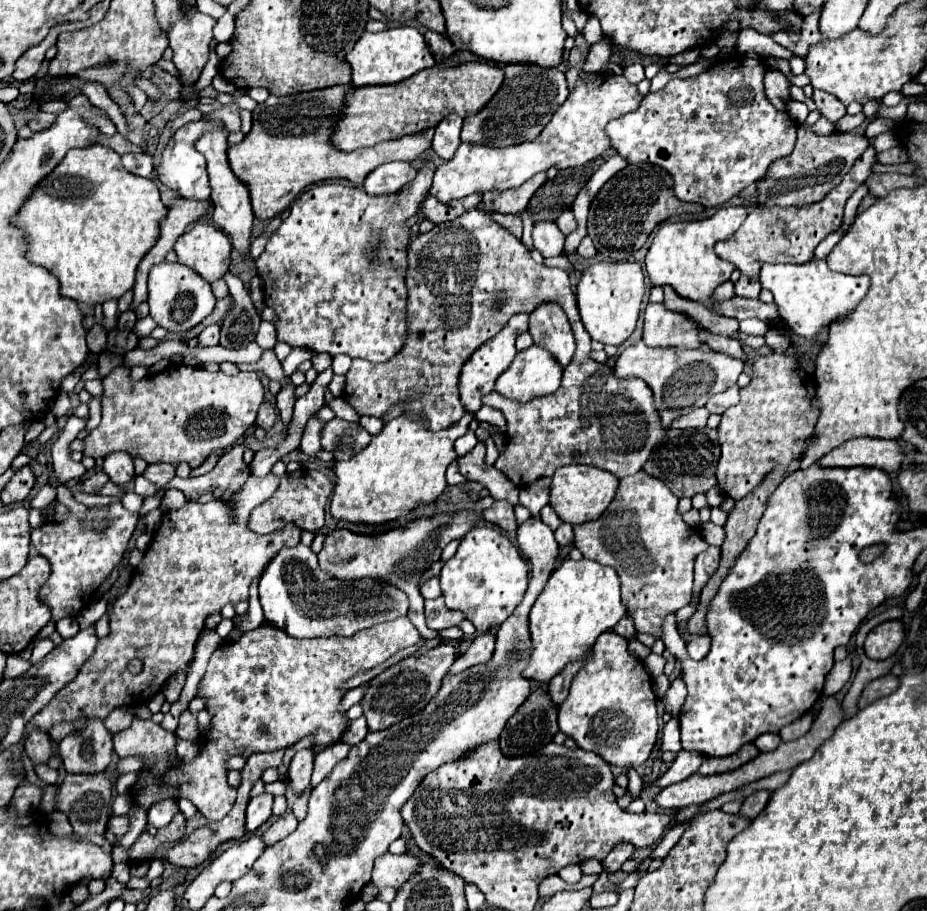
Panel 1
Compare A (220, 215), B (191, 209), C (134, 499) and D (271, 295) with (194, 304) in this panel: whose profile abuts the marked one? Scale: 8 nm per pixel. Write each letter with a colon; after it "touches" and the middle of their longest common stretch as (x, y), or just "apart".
A: apart
B: touches (147, 277)
C: apart
D: apart

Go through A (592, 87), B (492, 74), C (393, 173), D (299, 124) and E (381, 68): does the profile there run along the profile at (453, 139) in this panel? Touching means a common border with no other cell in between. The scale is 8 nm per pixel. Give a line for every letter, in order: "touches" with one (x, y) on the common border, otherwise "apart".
A: touches (454, 153)
B: touches (450, 113)
C: apart
D: touches (433, 136)
E: apart

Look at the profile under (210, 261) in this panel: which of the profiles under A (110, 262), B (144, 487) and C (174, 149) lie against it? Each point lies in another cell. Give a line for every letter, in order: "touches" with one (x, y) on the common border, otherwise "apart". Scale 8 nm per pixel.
A: apart
B: apart
C: apart

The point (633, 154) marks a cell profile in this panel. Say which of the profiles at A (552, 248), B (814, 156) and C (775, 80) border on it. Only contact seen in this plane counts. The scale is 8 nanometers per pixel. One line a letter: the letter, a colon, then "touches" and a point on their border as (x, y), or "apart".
A: apart
B: touches (782, 157)
C: touches (767, 96)

